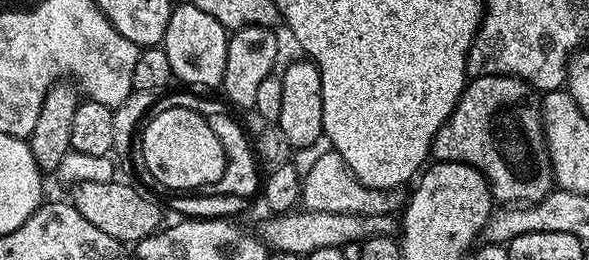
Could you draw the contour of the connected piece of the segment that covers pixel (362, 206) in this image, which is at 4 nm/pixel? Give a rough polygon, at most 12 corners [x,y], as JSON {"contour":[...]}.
{"contour":[[339,152],[302,178],[307,212],[390,216],[407,193],[369,188]]}

